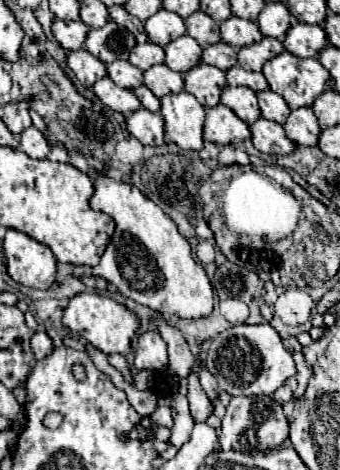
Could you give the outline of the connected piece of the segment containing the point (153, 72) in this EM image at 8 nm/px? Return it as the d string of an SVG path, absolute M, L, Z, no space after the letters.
M153 65L147 71L143 71L145 81L143 85L151 89L157 97L169 95L169 93L179 93L183 91L183 75L171 71L167 65Z

